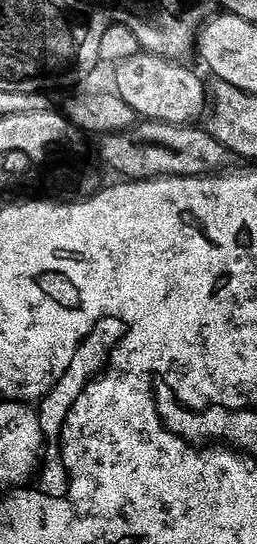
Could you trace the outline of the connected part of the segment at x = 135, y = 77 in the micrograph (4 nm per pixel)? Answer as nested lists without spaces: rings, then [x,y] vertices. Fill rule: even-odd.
[[[139,51],[135,52],[130,58],[119,61],[115,65],[116,68],[116,85],[114,85],[114,91],[116,95],[122,98],[122,102],[126,102],[126,106],[130,106],[133,110],[133,113],[137,117],[143,118],[145,120],[161,120],[162,122],[170,122],[171,124],[187,124],[189,122],[195,121],[195,116],[199,117],[201,113],[205,111],[206,108],[206,84],[203,84],[186,65],[180,64],[184,62],[177,62],[175,59],[166,57],[166,56],[155,56],[152,52]]]

